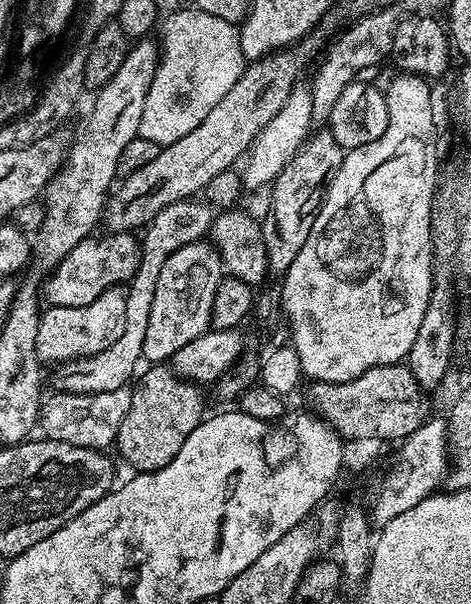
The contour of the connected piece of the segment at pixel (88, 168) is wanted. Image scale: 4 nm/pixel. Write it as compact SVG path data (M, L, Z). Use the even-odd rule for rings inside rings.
M152 39L137 40L129 48L126 59L122 59L122 67L118 67L114 79L95 94L96 102L92 105L88 126L71 144L60 172L42 194L44 222L31 238L33 266L51 271L71 251L68 241L77 245L93 236L95 229L92 228L96 221L98 225L101 220L102 210L113 188L112 180L118 177L118 155L122 155L126 143L140 136L142 110L146 108L146 95L150 91L150 83L154 83L161 52L161 46L157 42L155 45Z

